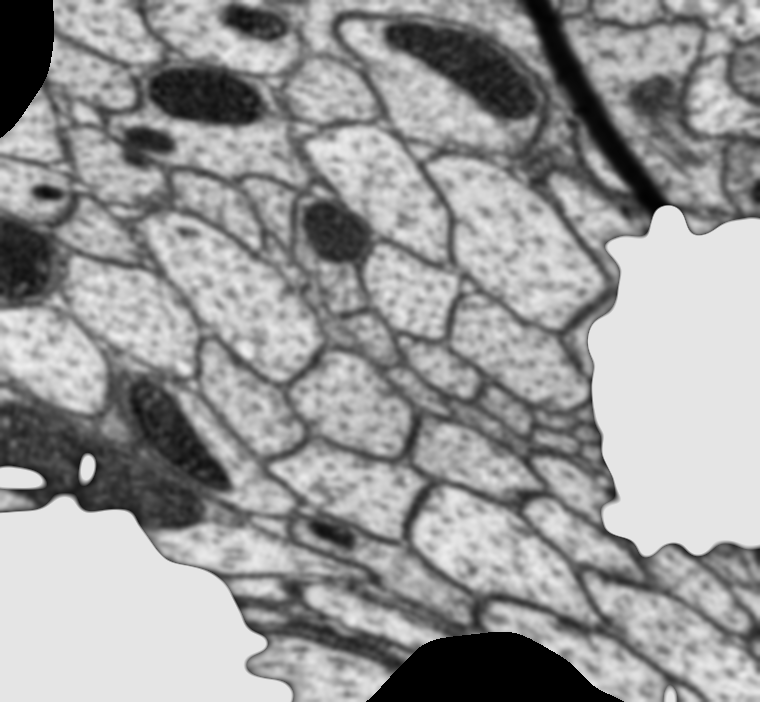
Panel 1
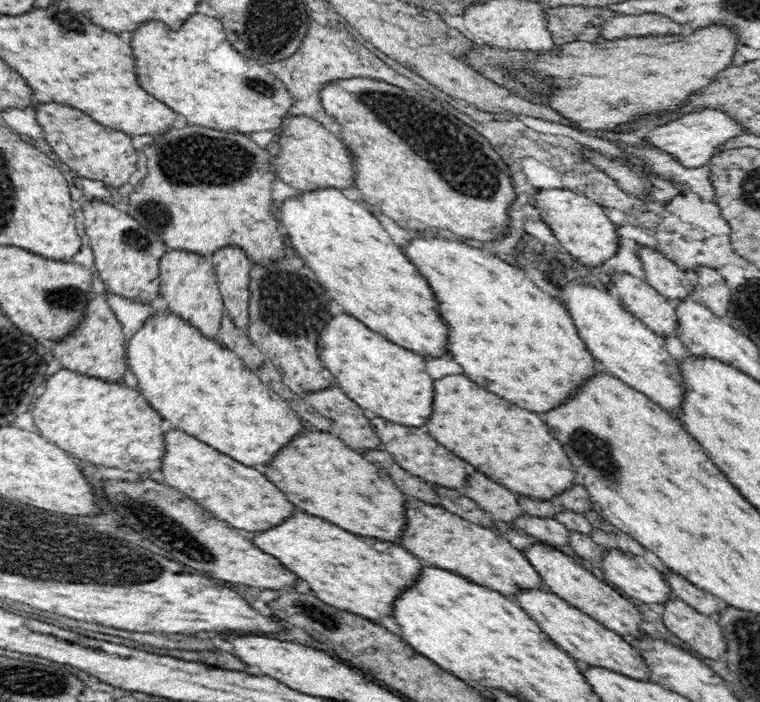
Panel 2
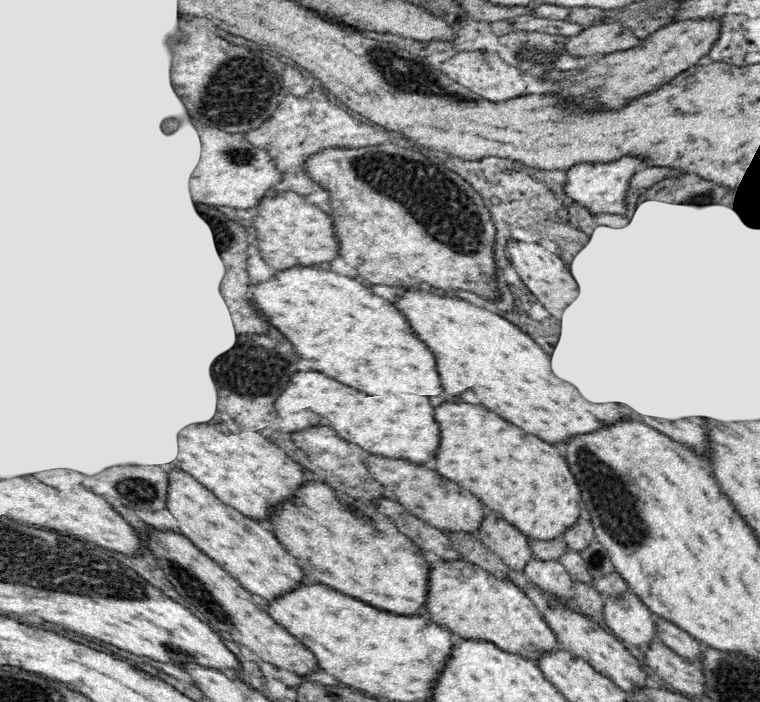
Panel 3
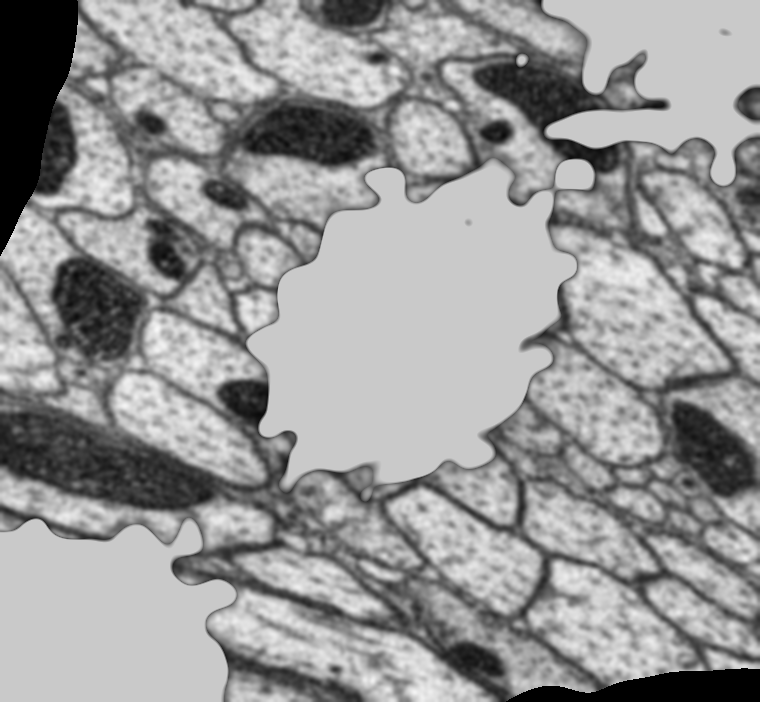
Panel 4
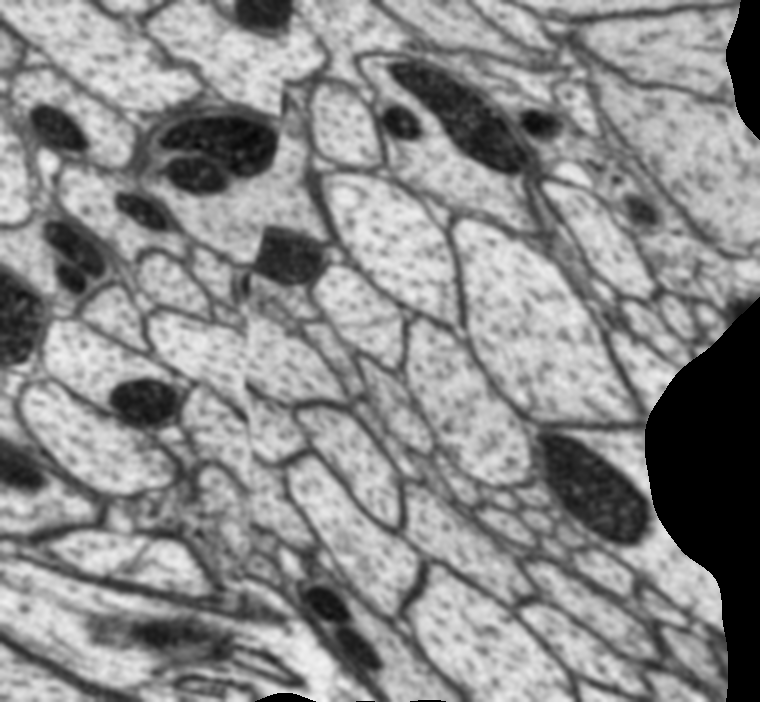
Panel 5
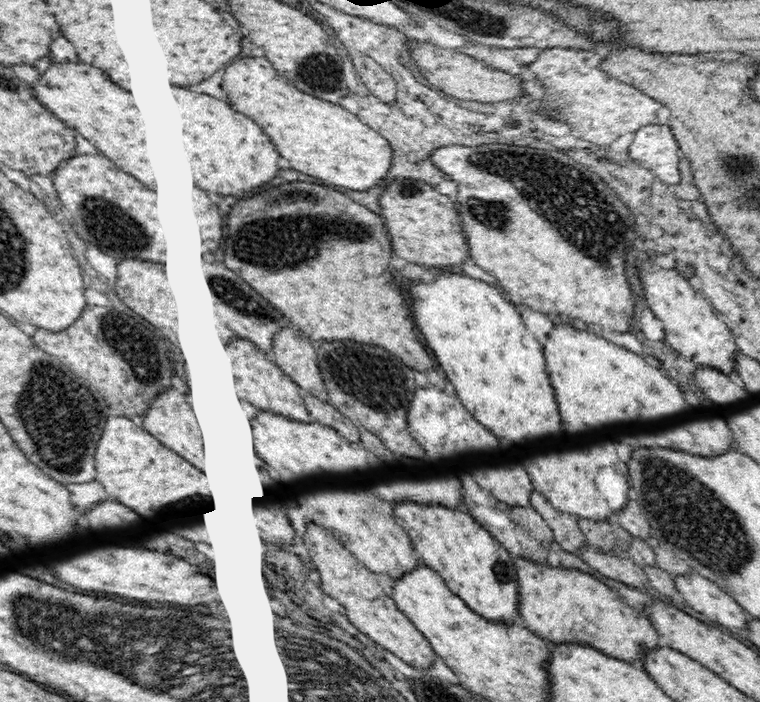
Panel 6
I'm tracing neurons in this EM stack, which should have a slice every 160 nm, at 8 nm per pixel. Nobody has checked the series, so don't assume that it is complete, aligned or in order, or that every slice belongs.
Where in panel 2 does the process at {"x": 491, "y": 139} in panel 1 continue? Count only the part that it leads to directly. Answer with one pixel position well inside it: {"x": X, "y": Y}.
{"x": 416, "y": 162}

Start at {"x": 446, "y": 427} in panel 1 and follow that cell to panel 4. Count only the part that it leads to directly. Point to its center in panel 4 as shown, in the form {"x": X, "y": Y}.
{"x": 572, "y": 528}

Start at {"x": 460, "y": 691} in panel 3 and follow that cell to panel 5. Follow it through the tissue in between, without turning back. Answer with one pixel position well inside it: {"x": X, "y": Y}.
{"x": 470, "y": 637}

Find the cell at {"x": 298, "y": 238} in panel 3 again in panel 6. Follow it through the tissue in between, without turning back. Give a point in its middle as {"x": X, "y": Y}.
{"x": 426, "y": 227}

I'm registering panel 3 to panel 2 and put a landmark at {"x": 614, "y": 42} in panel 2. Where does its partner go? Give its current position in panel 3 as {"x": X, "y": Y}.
{"x": 566, "y": 64}

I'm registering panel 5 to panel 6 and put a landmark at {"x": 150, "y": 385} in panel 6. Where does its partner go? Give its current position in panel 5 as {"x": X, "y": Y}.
{"x": 107, "y": 295}

